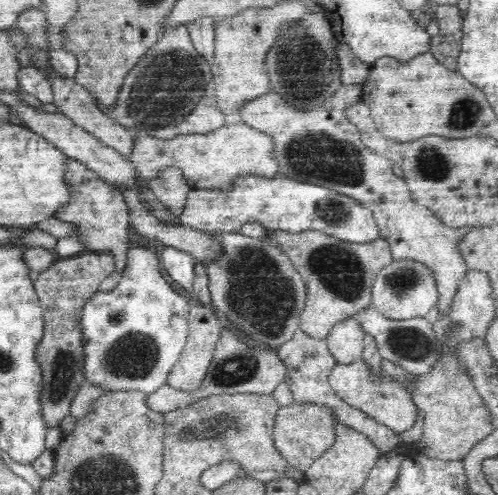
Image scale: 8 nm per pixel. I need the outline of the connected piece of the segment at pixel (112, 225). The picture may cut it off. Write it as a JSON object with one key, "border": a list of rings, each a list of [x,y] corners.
{"border":[[[67,157],[64,179],[71,188],[71,198],[66,206],[60,207],[54,217],[73,224],[78,229],[78,239],[84,249],[91,252],[108,252],[114,257],[114,269],[120,274],[126,267],[128,236],[130,234],[129,206],[118,189],[102,181],[95,171],[83,163]]]}

